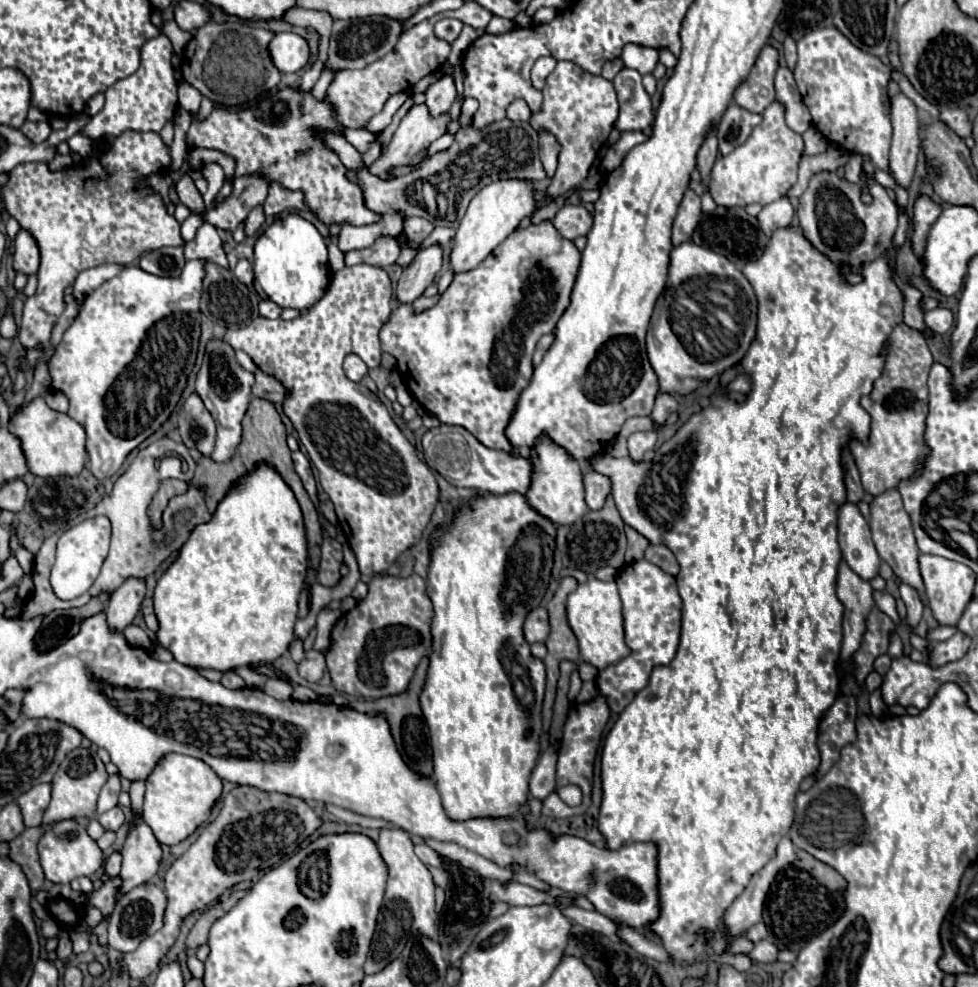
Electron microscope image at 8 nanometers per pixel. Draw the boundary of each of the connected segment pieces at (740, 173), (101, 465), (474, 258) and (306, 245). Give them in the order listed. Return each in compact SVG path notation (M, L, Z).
M773 101L763 111L763 121L753 129L749 139L715 161L709 181L709 193L717 205L735 207L759 203L767 205L787 195L797 181L797 163L803 155L803 139L785 125L785 109Z
M205 259L187 261L181 277L155 277L137 265L127 265L113 279L89 293L73 325L63 333L53 359L49 361L53 389L69 397L69 417L87 433L87 453L91 473L97 479L111 477L119 471L125 457L155 433L175 409L185 381L197 357L201 335L199 299L203 291Z
M503 179L483 187L467 207L467 213L457 229L455 247L451 251L451 267L455 273L477 267L501 241L505 241L517 225L535 211L533 183L527 179Z
M287 213L271 223L253 245L253 273L255 273L255 289L263 291L265 297L275 301L281 307L309 309L313 307L325 293L329 283L329 265L327 265L327 245L321 233L313 223L303 219L297 213Z

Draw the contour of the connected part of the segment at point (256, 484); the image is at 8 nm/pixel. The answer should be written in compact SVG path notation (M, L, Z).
M257 463L253 471L245 473L243 477L239 477L231 489L225 493L225 497L219 501L215 513L211 515L211 519L207 523L197 525L189 539L183 543L177 559L169 565L169 569L159 577L157 585L155 585L155 615L159 619L159 631L157 631L157 641L161 647L169 649L175 659L183 665L189 665L193 669L221 669L221 671L229 671L233 667L249 667L251 663L273 663L277 657L281 657L281 653L285 653L289 649L289 643L293 639L293 625L297 619L297 601L299 601L299 593L303 589L303 581L305 581L305 573L307 573L307 539L305 539L305 525L303 525L303 515L299 509L299 503L291 491L291 487L283 481L283 477L279 475L279 471L269 465L269 463Z

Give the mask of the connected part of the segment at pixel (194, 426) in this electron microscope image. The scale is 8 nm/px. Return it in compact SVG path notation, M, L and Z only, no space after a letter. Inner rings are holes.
M191 393L183 403L183 409L177 417L179 435L185 447L197 449L203 455L211 455L215 449L215 421L205 409L201 397Z

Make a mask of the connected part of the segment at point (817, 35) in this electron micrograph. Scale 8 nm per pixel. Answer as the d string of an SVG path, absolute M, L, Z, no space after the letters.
M821 27L805 33L797 41L795 83L813 117L813 125L839 149L863 153L869 157L863 171L873 175L873 169L889 169L891 117L887 81L889 67L879 59L857 49L837 27Z

